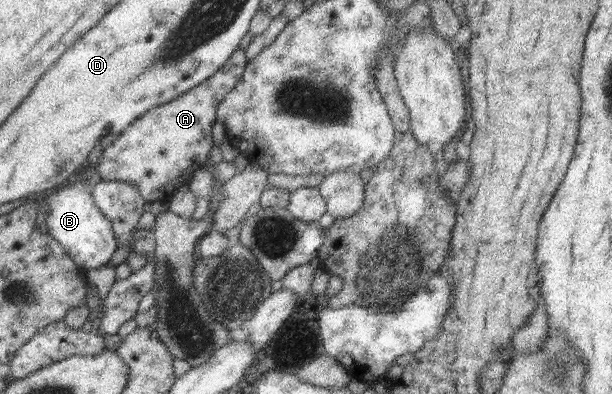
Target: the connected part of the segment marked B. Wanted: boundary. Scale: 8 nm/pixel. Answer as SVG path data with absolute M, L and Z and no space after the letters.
M75 174L67 186L43 193L37 201L38 208L47 211L44 232L65 249L75 264L83 269L94 269L107 264L116 249L116 242L111 221L94 204L91 188L85 181Z

